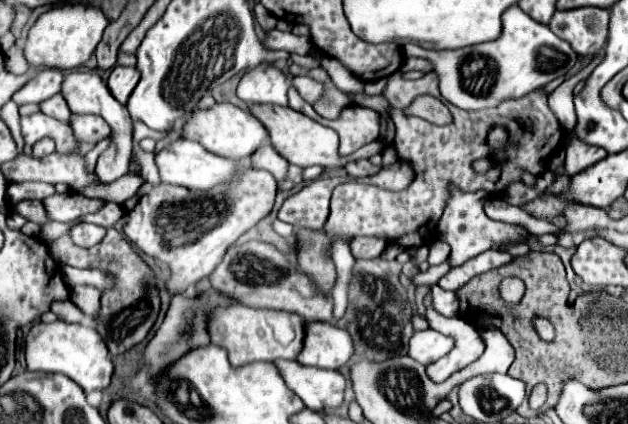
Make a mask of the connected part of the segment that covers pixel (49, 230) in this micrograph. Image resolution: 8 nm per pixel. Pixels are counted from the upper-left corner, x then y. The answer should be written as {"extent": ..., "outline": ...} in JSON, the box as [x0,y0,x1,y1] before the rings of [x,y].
{"extent":[40,219,80,245],"outline":[[[74,219],[74,221],[70,221],[70,223],[58,223],[58,221],[54,221],[54,223],[50,223],[50,225],[44,225],[40,237],[50,245],[54,239],[62,237],[70,227],[74,227],[74,223],[78,225],[78,221],[80,221],[80,219]]]}

